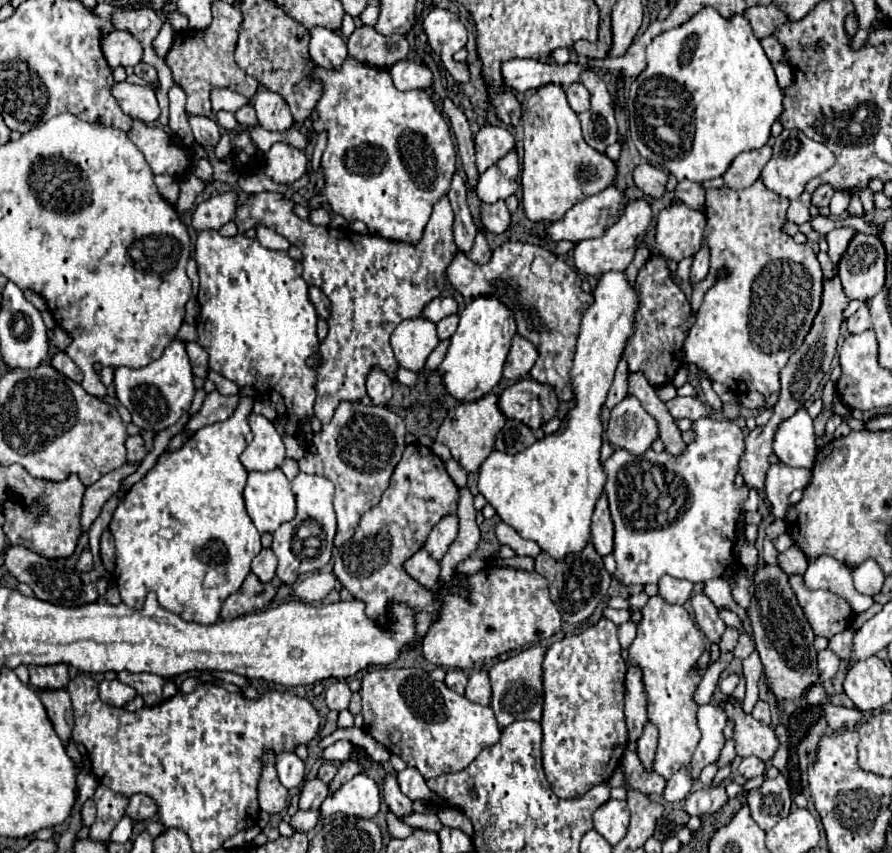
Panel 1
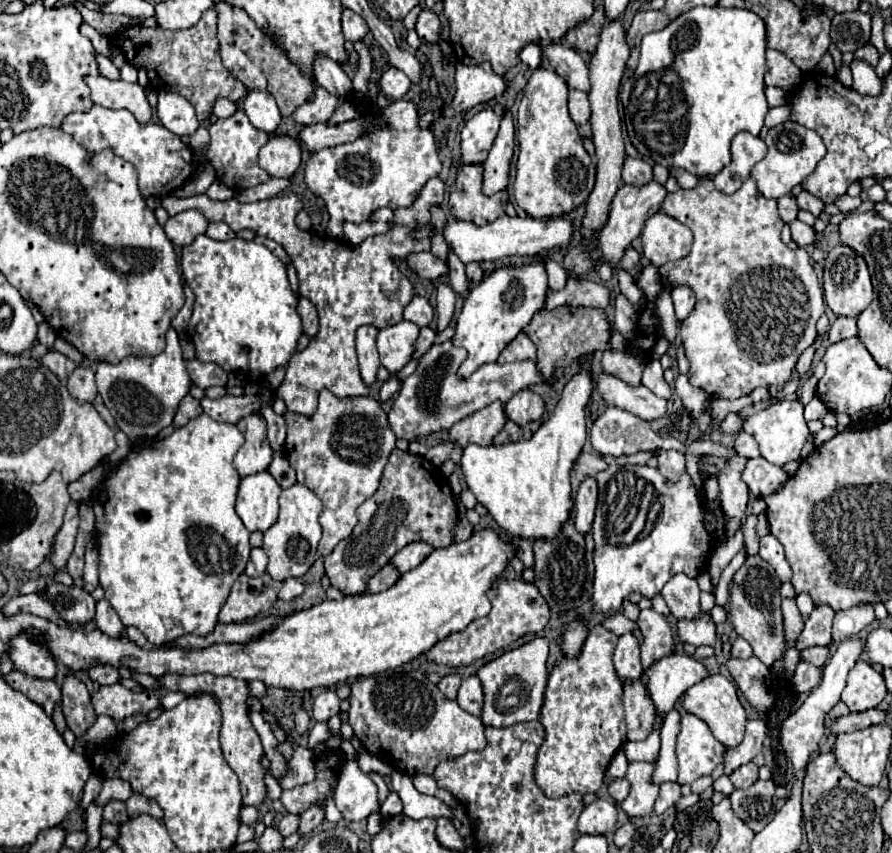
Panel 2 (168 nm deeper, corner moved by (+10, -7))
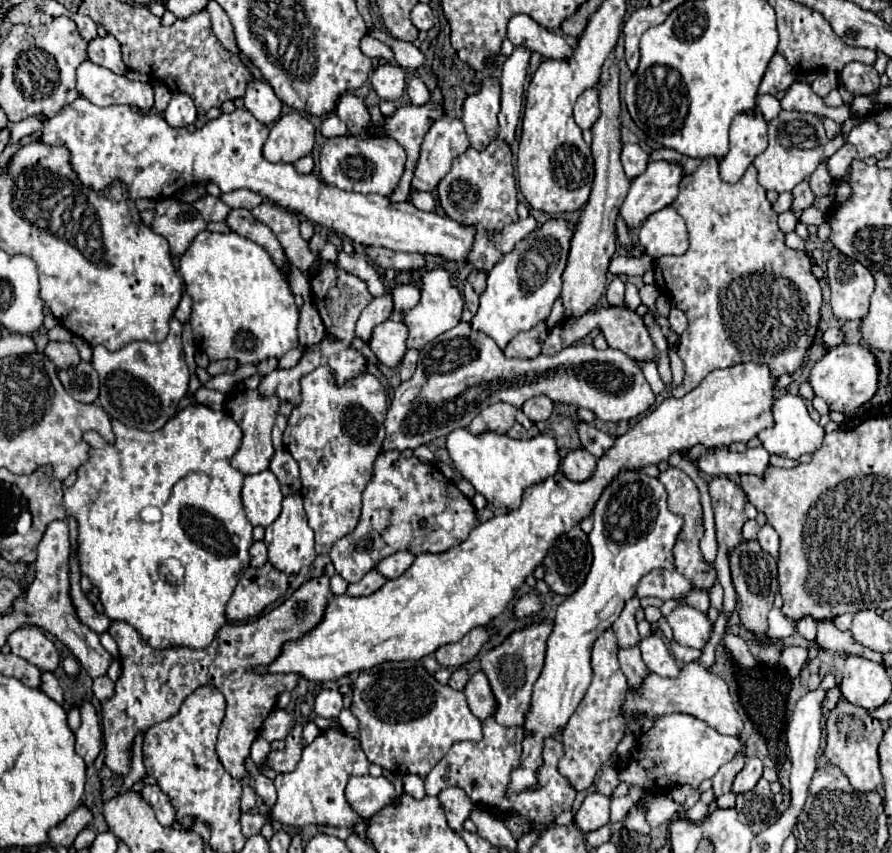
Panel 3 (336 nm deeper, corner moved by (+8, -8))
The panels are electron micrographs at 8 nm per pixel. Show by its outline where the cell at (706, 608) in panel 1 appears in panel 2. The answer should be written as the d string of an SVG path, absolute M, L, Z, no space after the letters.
M678 573L674 575L660 591L666 605L670 607L672 615L678 619L696 619L700 615L700 589L696 579Z

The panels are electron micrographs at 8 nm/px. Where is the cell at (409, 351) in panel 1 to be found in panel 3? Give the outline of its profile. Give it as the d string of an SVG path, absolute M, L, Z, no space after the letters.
M386 320L374 328L370 348L374 354L378 354L376 358L384 366L396 368L406 354L406 336L406 324L400 320Z

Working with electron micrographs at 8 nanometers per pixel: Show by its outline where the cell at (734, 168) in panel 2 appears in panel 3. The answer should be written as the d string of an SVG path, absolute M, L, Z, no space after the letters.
M738 114L730 126L730 152L720 162L720 178L728 184L736 184L746 168L766 150L768 134L762 114Z

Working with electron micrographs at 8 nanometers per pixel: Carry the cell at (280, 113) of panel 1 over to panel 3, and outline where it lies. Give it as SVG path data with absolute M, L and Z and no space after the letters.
M252 80L248 84L246 94L244 94L244 106L258 122L266 126L274 124L274 120L278 120L282 112L282 102L278 100L270 84L260 82L260 80Z

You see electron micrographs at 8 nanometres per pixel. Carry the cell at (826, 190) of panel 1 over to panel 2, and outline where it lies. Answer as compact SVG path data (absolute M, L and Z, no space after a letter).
M802 191L798 197L796 197L796 201L798 201L798 207L800 209L804 209L804 211L810 211L812 215L820 215L820 211L824 209L824 203L820 203L820 199L816 199L812 193L808 193L808 191Z

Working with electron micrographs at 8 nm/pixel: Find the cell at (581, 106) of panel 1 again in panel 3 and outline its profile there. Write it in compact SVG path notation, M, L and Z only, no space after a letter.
M588 88L578 96L578 100L574 104L574 120L582 130L586 130L586 128L592 128L592 124L598 120L598 116L600 116L598 90Z

